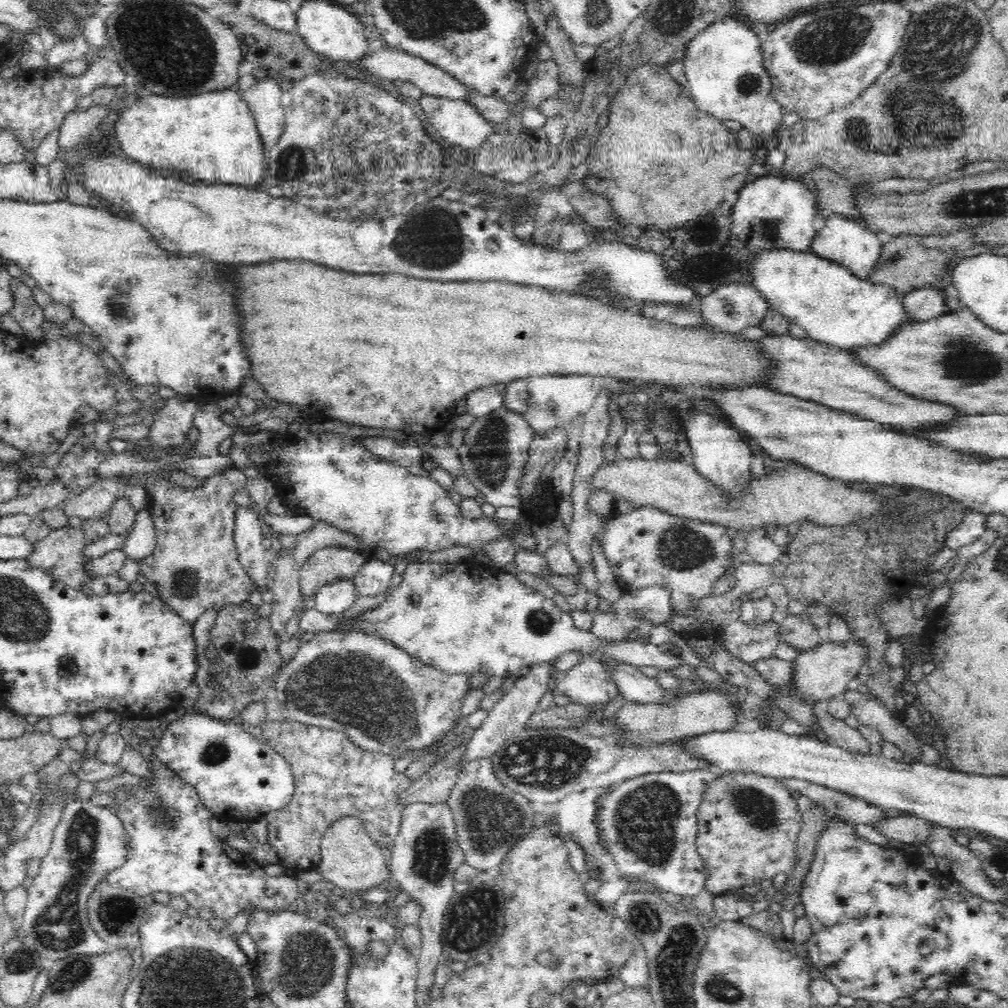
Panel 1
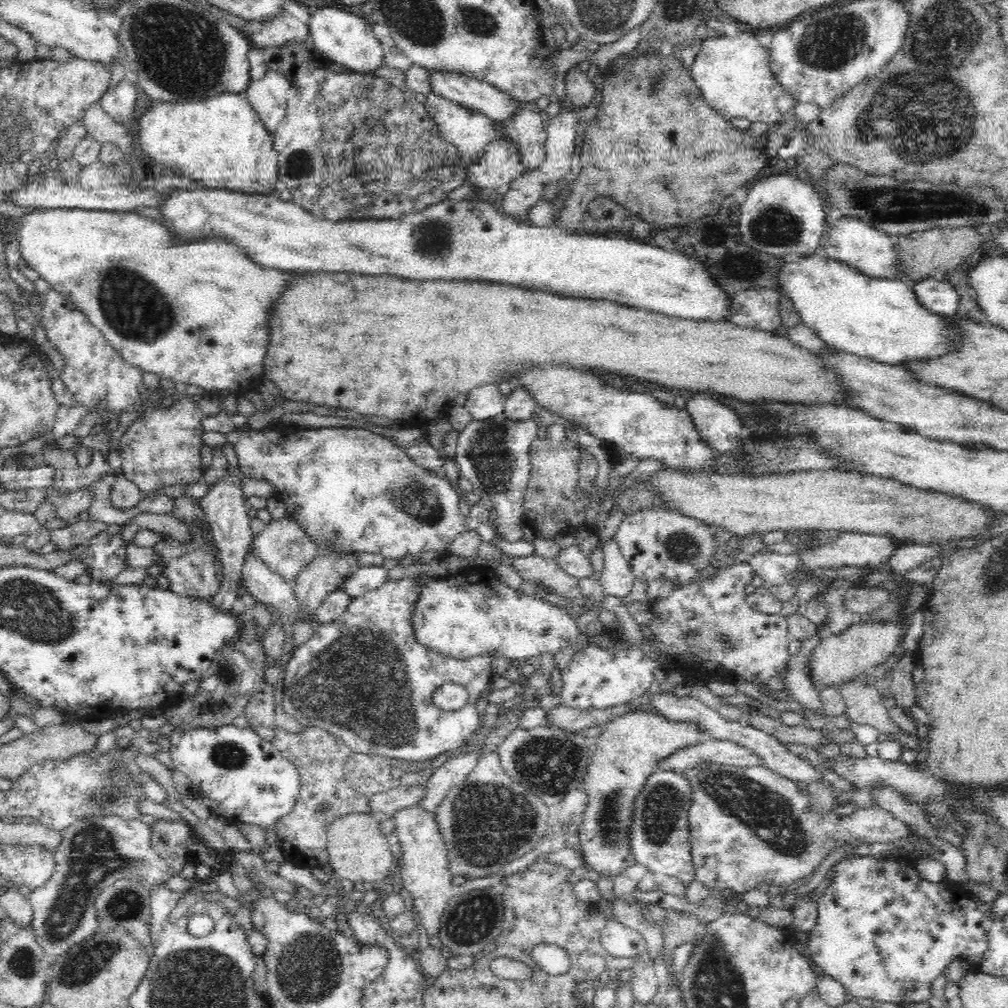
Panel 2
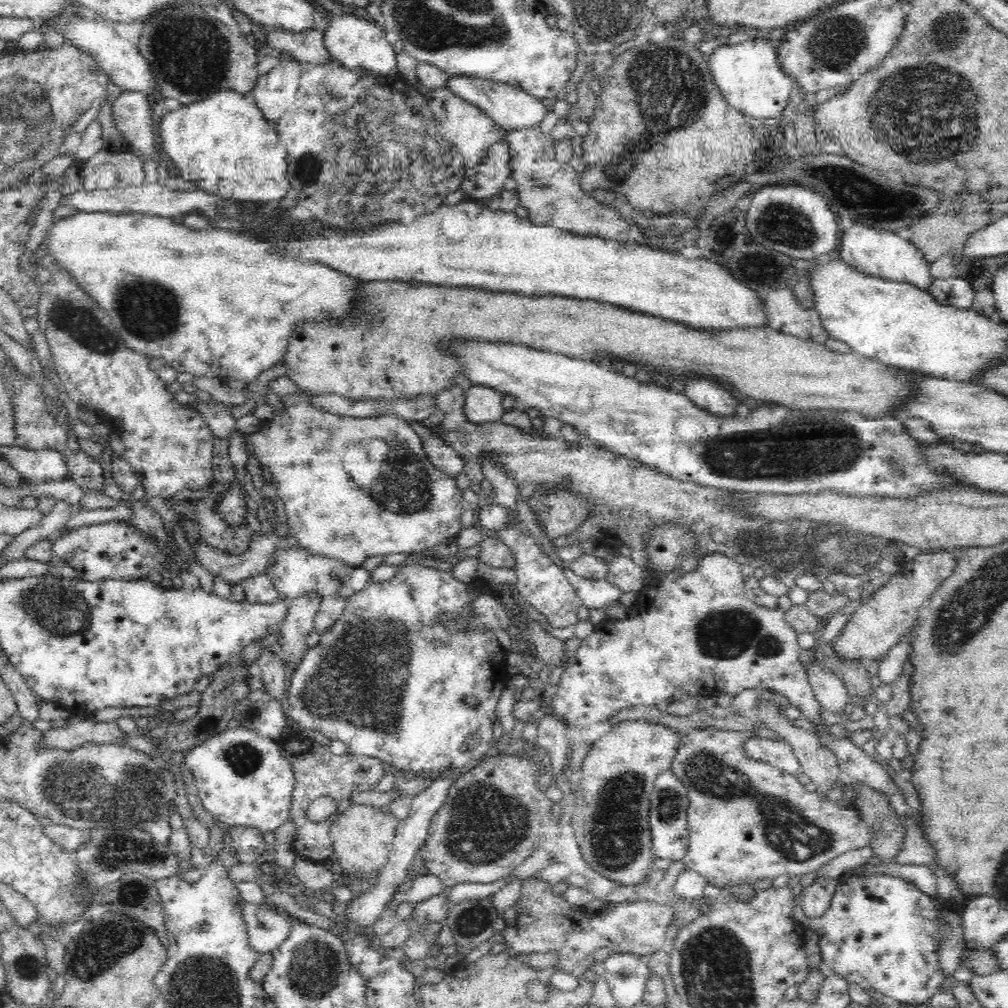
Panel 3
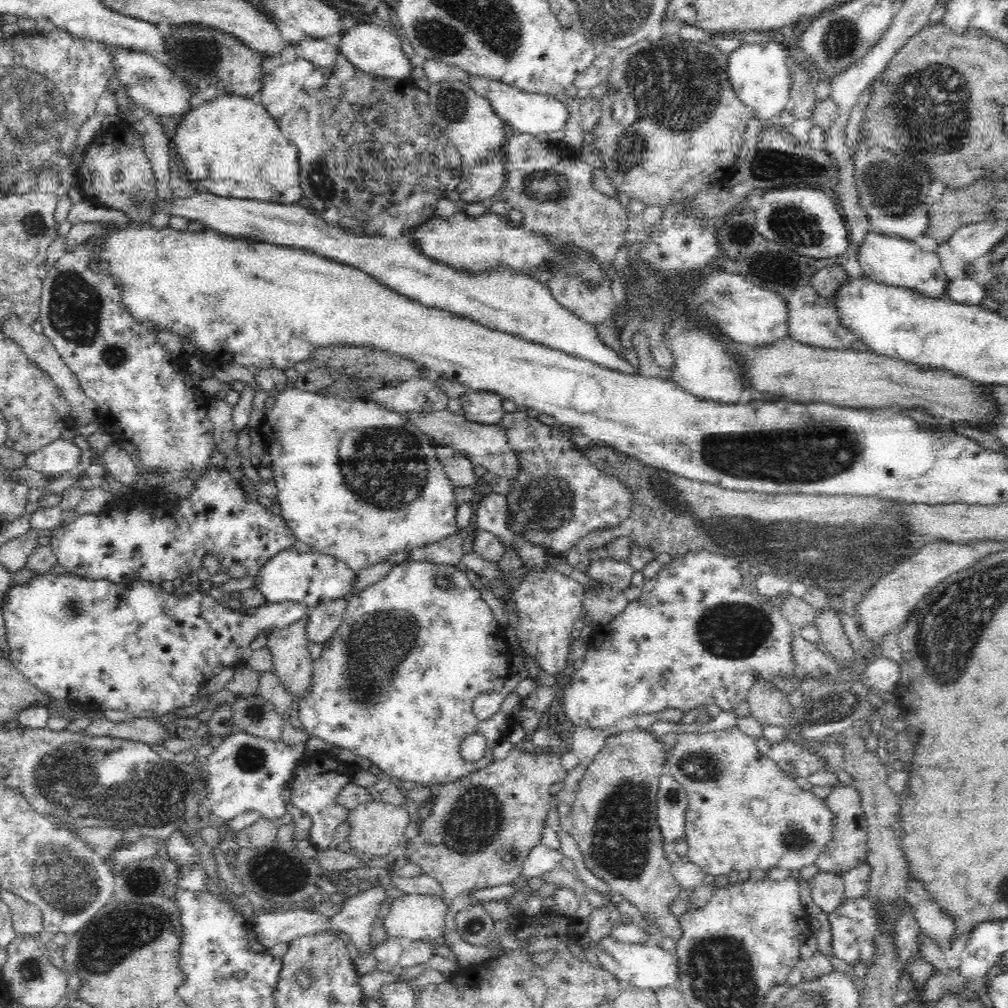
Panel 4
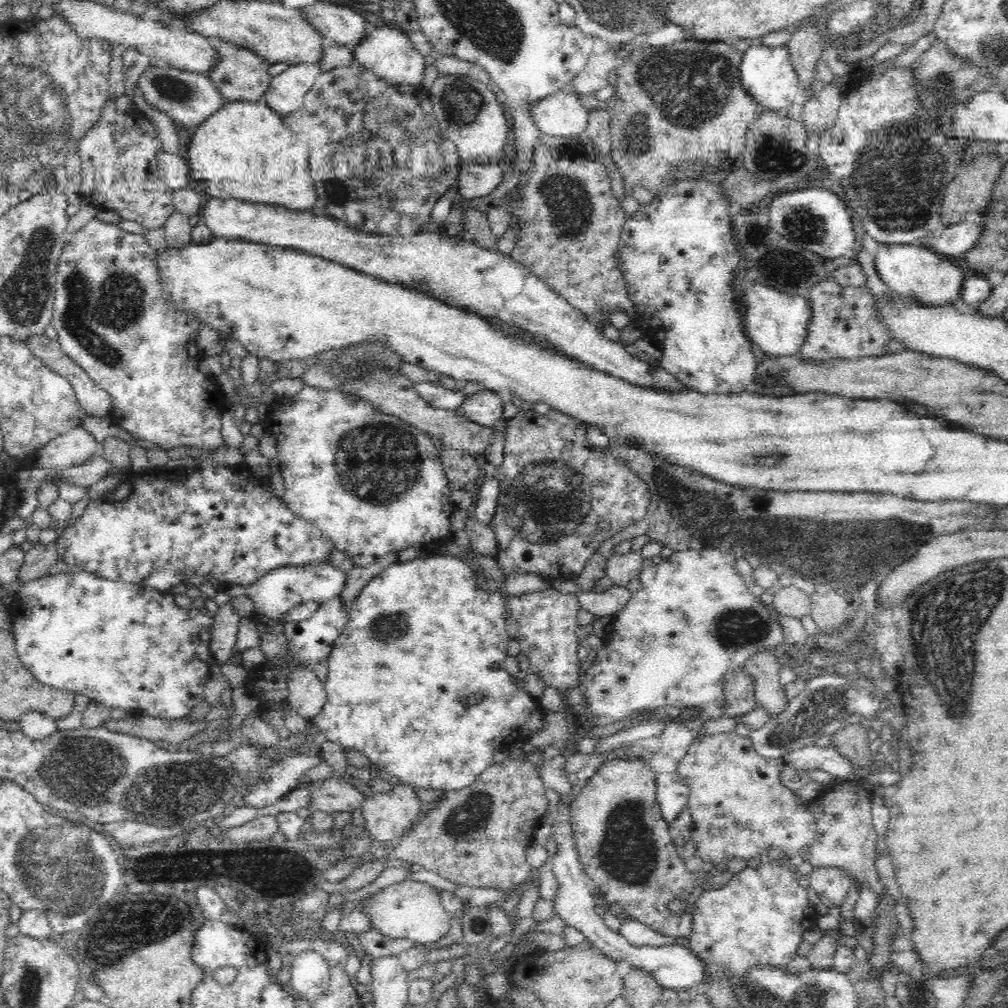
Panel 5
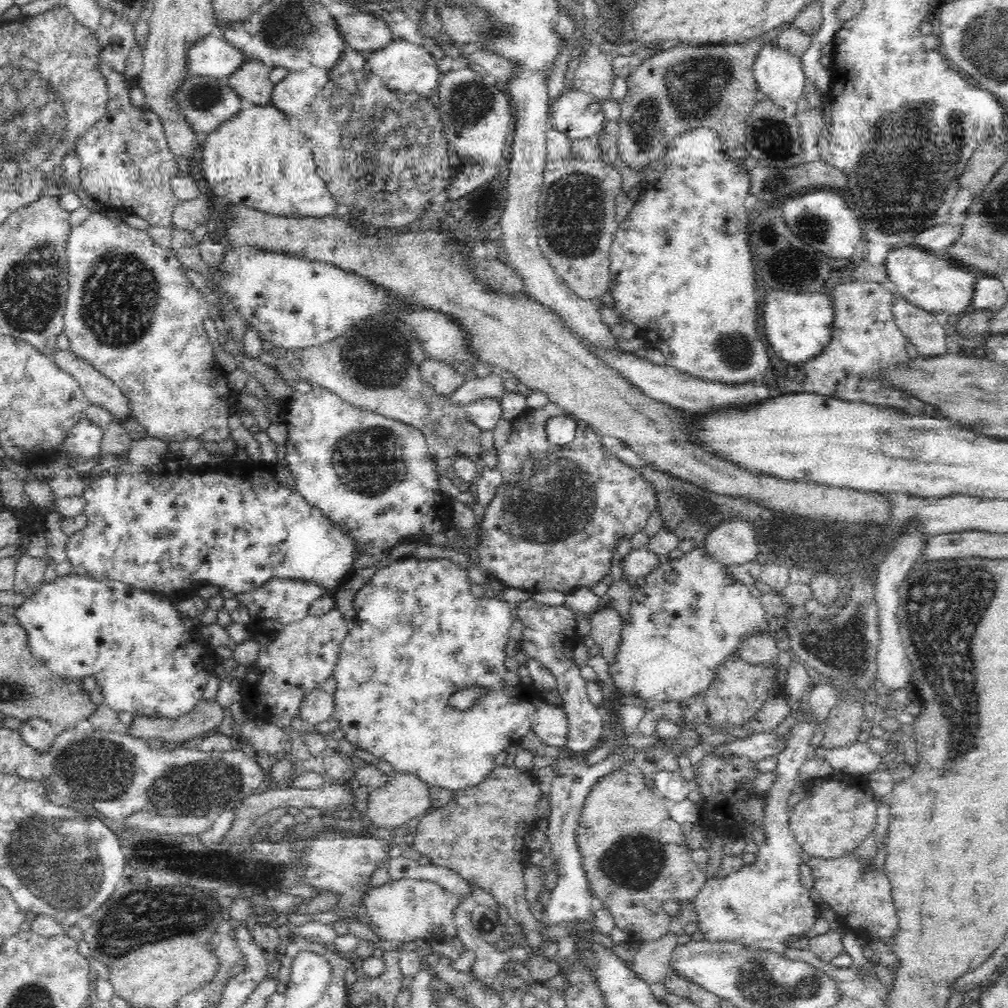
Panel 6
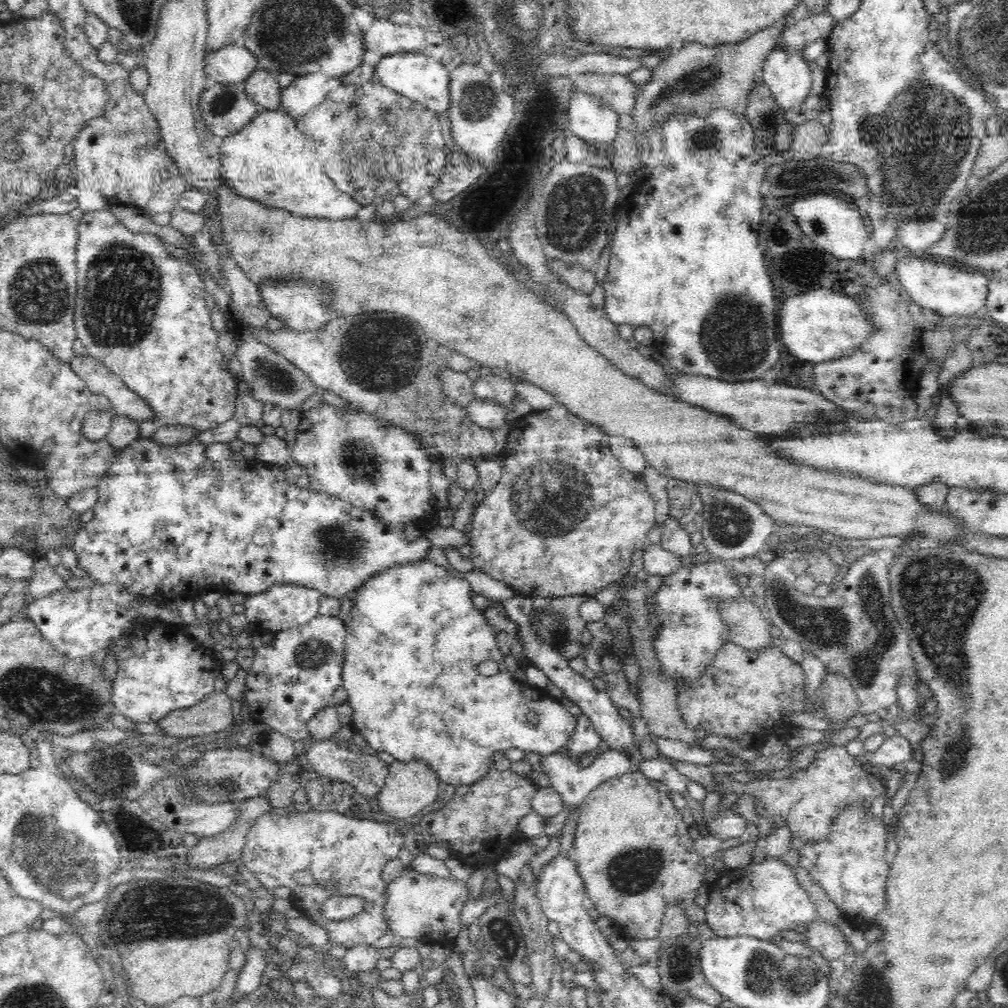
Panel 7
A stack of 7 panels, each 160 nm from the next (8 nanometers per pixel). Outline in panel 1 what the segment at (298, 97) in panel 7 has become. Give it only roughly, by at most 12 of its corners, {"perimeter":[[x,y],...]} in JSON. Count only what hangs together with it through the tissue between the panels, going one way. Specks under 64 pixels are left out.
{"perimeter":[[262,79],[242,91],[266,151],[284,130],[282,87]]}

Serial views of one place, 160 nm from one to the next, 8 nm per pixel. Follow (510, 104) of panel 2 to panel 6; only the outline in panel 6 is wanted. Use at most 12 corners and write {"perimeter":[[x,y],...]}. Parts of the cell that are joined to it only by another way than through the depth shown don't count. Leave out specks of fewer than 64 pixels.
{"perimeter":[[565,90],[549,107],[548,126],[572,142],[600,136],[601,99]]}

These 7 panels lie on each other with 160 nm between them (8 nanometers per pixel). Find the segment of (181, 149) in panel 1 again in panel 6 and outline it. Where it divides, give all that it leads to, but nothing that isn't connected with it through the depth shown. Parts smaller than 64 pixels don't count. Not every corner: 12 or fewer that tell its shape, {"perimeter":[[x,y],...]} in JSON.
{"perimeter":[[247,105],[202,146],[209,186],[254,184],[244,205],[323,217],[340,204],[310,139]]}

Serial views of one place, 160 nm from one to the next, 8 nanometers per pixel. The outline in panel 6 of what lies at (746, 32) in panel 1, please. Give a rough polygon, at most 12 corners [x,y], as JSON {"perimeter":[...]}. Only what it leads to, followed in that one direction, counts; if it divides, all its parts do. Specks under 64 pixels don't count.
{"perimeter":[[767,42],[758,88],[778,106],[802,100],[801,59]]}

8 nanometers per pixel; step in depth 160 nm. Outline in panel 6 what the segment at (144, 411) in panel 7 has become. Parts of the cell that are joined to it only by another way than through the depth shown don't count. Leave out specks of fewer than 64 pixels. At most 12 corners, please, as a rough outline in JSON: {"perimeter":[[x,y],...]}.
{"perimeter":[[70,350],[52,359],[79,382],[90,404],[116,421],[133,416],[130,400],[112,379]]}

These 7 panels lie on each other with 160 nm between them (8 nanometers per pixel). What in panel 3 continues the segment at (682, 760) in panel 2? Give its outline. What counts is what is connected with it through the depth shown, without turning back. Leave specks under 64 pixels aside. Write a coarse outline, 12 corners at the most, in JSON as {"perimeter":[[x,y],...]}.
{"perimeter":[[748,740],[750,757],[803,779],[803,768],[784,740]]}

